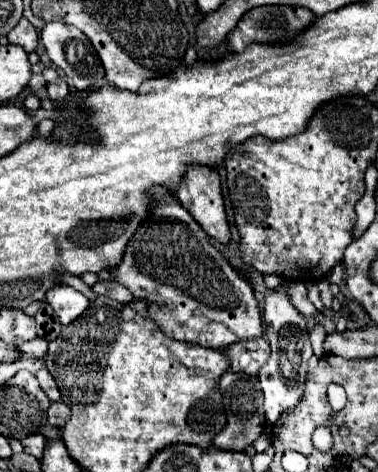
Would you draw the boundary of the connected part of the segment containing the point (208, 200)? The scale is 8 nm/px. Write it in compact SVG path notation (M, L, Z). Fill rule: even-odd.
M189 167L179 185L179 203L207 231L207 235L223 245L231 241L227 213L221 195L219 173L211 167Z

